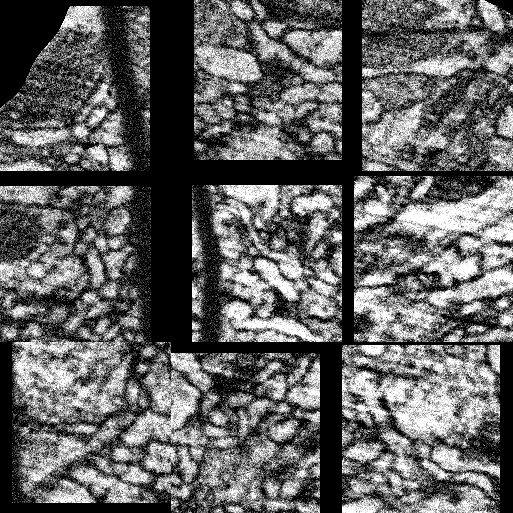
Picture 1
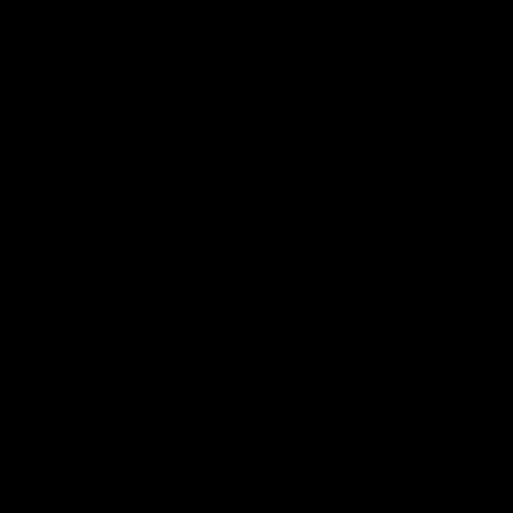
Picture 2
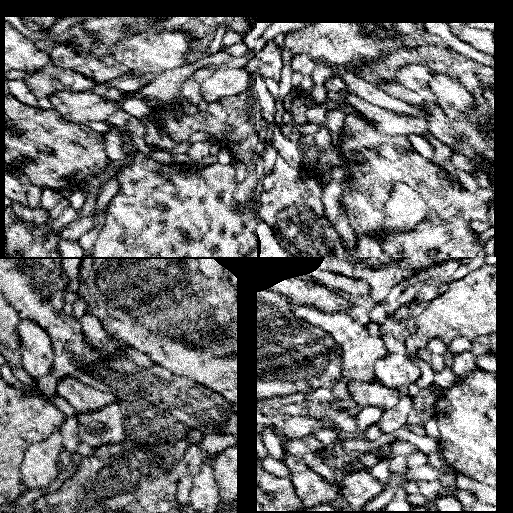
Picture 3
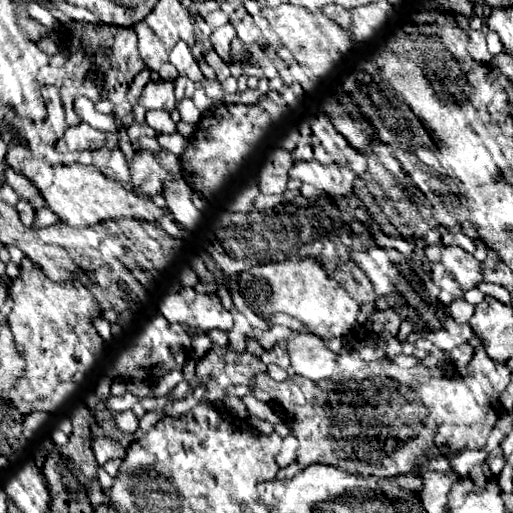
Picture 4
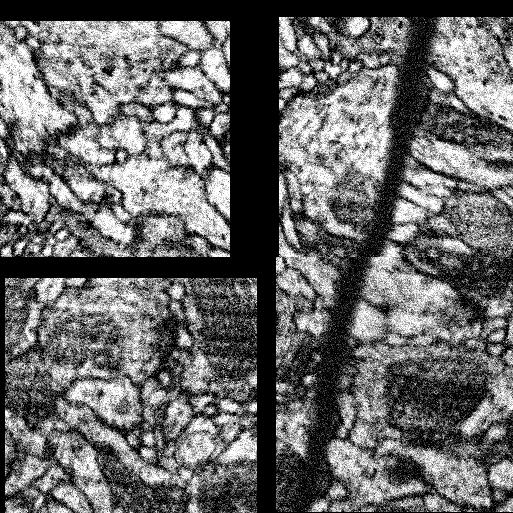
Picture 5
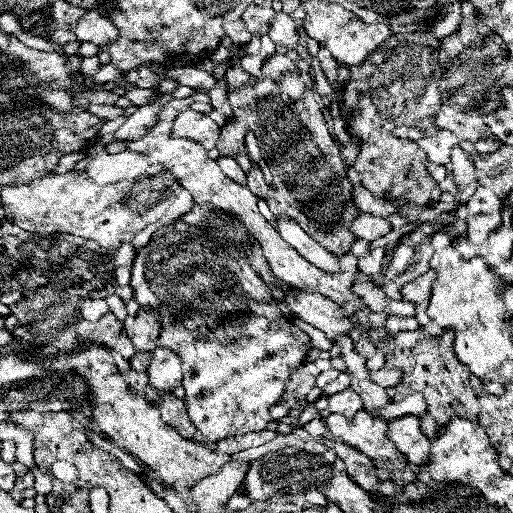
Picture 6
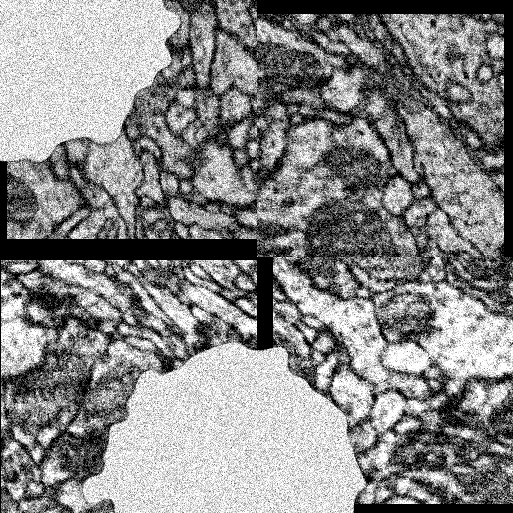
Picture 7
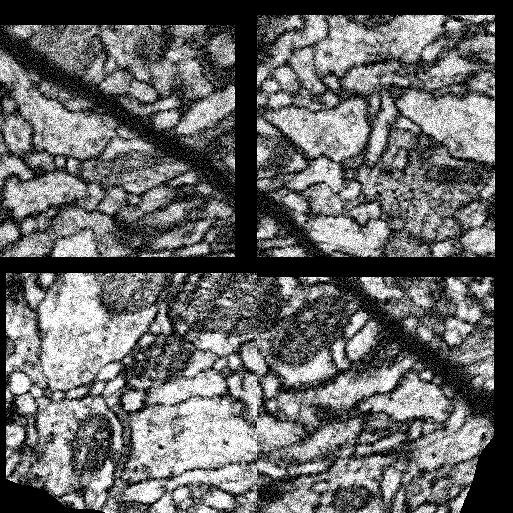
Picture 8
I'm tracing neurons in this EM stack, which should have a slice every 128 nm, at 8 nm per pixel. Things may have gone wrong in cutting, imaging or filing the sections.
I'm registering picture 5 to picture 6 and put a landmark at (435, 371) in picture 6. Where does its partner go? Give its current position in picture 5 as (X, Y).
(93, 71)

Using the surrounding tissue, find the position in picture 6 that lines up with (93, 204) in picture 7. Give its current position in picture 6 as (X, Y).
(480, 238)

